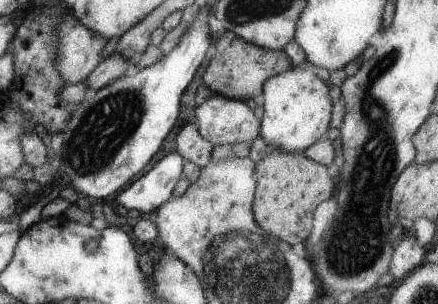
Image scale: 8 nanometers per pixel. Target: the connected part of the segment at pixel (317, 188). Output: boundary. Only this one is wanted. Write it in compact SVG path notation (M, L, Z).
M273 151L258 162L257 193L253 212L259 226L274 238L293 247L307 243L313 229L314 212L321 202L335 197L333 169L314 162L301 153Z

